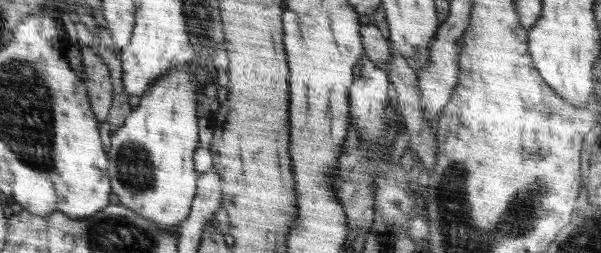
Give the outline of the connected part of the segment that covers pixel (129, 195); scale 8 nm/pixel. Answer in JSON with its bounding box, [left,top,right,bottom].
[108,65,200,233]

